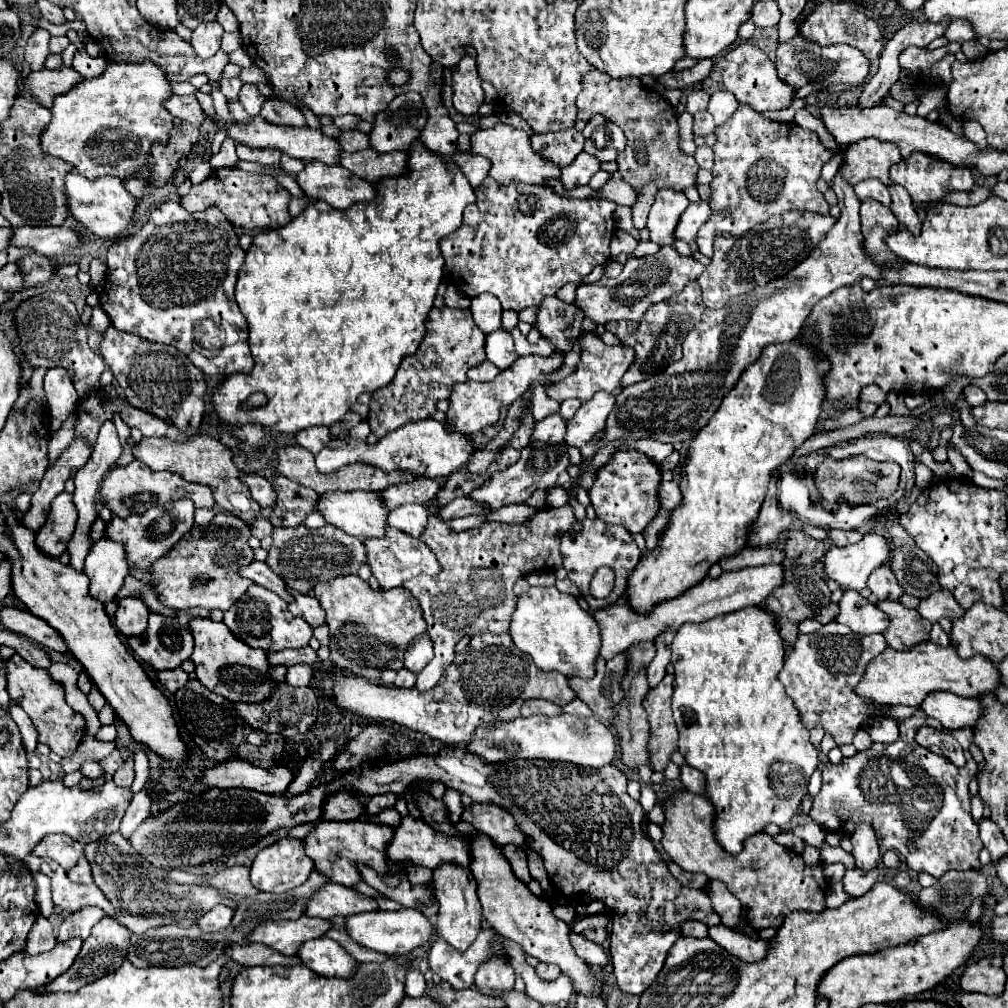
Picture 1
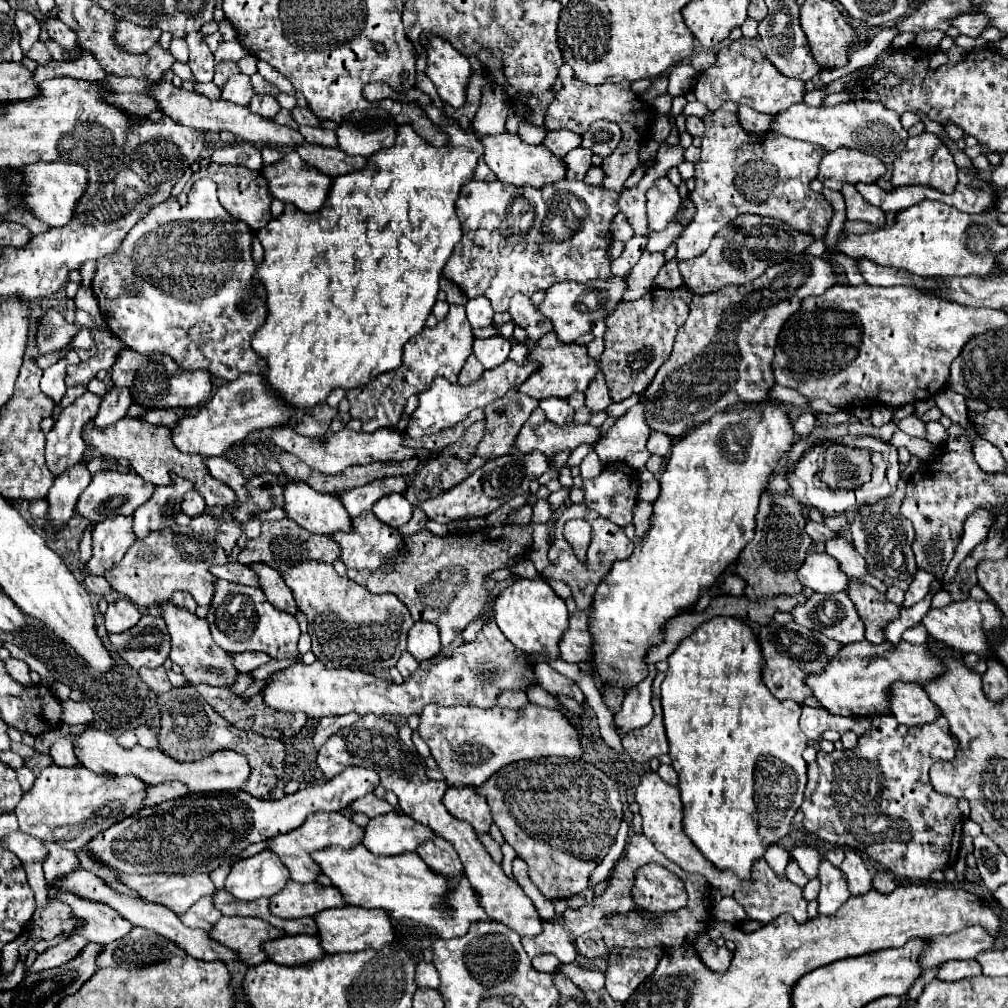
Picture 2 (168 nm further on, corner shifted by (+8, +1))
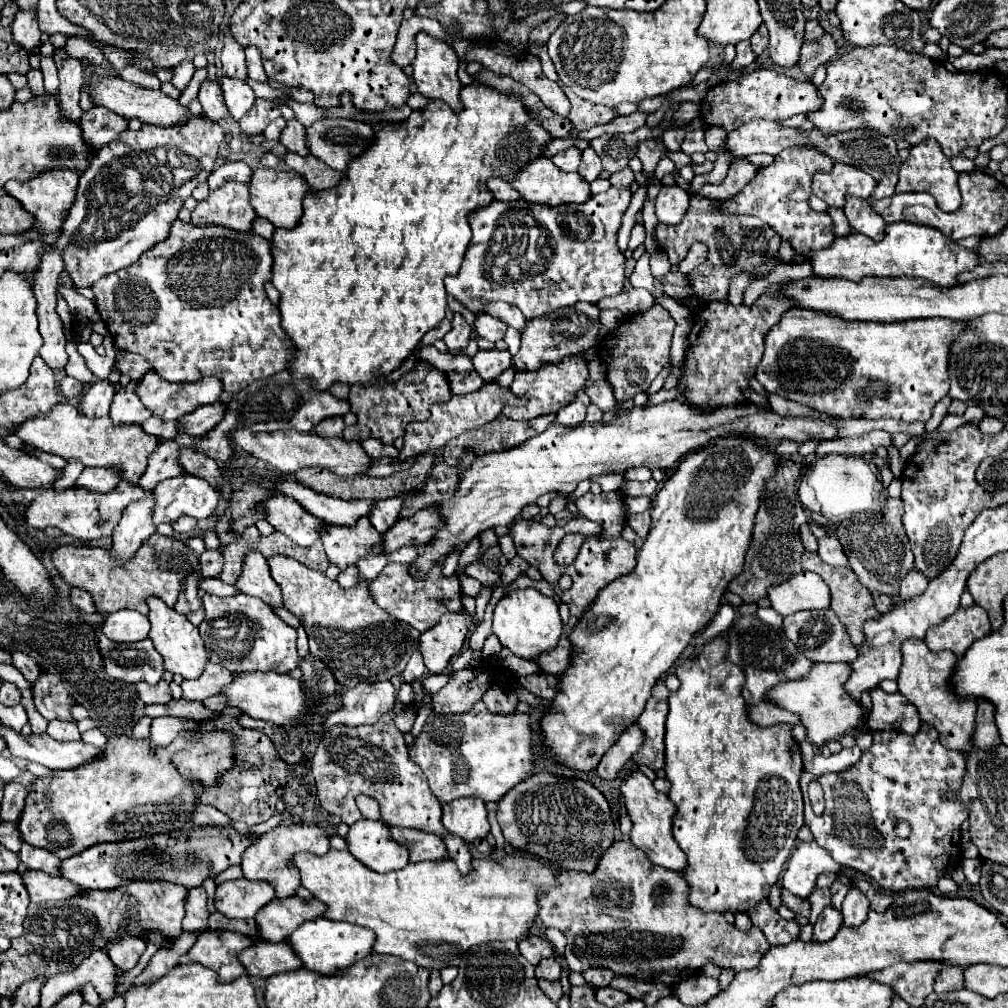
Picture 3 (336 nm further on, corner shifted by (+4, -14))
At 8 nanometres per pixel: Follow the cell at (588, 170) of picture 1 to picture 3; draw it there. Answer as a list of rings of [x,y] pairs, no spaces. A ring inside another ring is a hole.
[[[592,146],[584,148],[582,150],[582,164],[580,164],[580,170],[578,170],[586,182],[592,182],[598,178],[598,174],[602,172],[602,164],[600,164],[600,158],[598,154],[594,152]]]

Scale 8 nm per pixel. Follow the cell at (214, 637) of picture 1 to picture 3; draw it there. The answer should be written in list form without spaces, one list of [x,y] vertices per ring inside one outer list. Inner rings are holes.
[[[150,596],[146,598],[146,604],[150,608],[148,620],[152,624],[152,630],[148,638],[154,642],[154,648],[164,658],[164,670],[172,674],[180,674],[182,678],[198,678],[202,674],[204,664],[208,662],[208,652],[204,648],[204,642],[198,634],[198,628],[182,614],[178,614],[174,608],[168,608],[160,598]]]

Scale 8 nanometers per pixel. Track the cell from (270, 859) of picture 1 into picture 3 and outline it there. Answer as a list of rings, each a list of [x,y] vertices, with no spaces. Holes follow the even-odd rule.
[[[238,878],[216,886],[214,906],[226,918],[254,918],[270,900],[274,900],[274,888],[270,884]]]

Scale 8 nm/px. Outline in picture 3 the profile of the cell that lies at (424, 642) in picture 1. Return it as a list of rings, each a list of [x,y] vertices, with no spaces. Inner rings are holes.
[[[448,612],[434,628],[420,634],[418,646],[430,674],[440,674],[448,668],[452,656],[464,648],[472,624],[474,618],[468,612]]]

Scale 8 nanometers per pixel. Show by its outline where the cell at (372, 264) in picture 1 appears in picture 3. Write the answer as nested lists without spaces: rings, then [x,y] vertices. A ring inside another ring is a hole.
[[[468,84],[468,86],[462,86],[460,92],[460,100],[463,104],[462,112],[452,112],[440,100],[436,100],[436,102],[432,100],[432,102],[428,102],[426,108],[414,110],[404,122],[388,124],[388,126],[380,128],[378,140],[374,140],[374,144],[370,144],[370,148],[366,148],[366,152],[362,152],[362,156],[358,156],[358,160],[350,162],[350,168],[346,168],[346,172],[344,172],[342,184],[338,184],[330,190],[322,190],[322,192],[314,192],[314,190],[308,192],[308,196],[302,202],[304,214],[302,214],[300,222],[290,230],[284,230],[284,228],[274,230],[274,236],[272,236],[272,256],[274,256],[272,284],[280,292],[282,328],[298,348],[296,360],[290,362],[290,370],[296,378],[312,378],[314,390],[328,390],[334,382],[346,382],[350,386],[352,384],[364,384],[364,386],[374,384],[382,376],[394,372],[410,356],[410,352],[416,348],[420,338],[444,318],[444,310],[446,310],[444,278],[458,274],[464,252],[472,238],[468,214],[474,208],[482,208],[494,200],[494,196],[490,196],[490,192],[488,192],[486,182],[492,176],[500,176],[500,178],[514,176],[514,172],[518,172],[518,168],[522,168],[522,164],[528,164],[530,160],[544,156],[546,144],[554,138],[536,118],[532,118],[532,114],[526,110],[522,98],[516,94],[504,94],[504,92],[484,86],[484,84]]]

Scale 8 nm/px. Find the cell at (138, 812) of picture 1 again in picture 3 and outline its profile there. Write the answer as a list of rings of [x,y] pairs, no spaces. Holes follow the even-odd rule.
[[[198,804],[194,810],[194,824],[196,826],[218,826],[218,828],[226,828],[232,824],[230,816],[218,812],[218,808],[208,806],[208,804]]]

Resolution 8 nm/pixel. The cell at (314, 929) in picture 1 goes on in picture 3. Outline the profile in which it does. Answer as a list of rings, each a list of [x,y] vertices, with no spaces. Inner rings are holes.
[[[206,930],[198,936],[198,940],[186,952],[186,956],[192,962],[218,972],[218,978],[222,982],[230,982],[230,980],[234,980],[234,976],[246,974],[246,970],[242,968],[242,964],[236,958],[236,954],[248,946],[252,946],[252,940],[246,936],[240,936],[236,932]]]

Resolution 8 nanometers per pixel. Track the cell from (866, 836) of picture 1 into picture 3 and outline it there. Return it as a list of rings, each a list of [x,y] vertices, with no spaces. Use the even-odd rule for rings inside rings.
[[[852,886],[844,898],[844,904],[842,904],[844,926],[850,926],[850,928],[860,926],[868,918],[868,912],[870,912],[868,898],[864,898],[864,894]]]

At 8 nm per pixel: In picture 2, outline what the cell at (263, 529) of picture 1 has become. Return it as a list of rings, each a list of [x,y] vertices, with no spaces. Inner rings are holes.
[[[226,521],[226,523],[222,523],[220,527],[222,527],[222,529],[218,531],[216,541],[218,541],[218,545],[222,545],[222,547],[226,549],[226,553],[230,555],[230,551],[232,551],[232,547],[236,545],[238,537],[244,533],[244,531],[242,531],[242,525],[240,525],[238,521]]]

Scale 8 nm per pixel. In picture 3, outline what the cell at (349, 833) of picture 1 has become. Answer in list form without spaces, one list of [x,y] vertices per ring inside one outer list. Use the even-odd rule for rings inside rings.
[[[290,824],[290,826],[276,826],[274,830],[258,836],[250,848],[246,848],[242,856],[242,872],[248,880],[260,880],[274,886],[276,898],[288,898],[294,896],[294,892],[300,888],[300,874],[296,868],[288,868],[288,860],[302,850],[310,850],[314,854],[326,854],[330,850],[328,836],[322,828],[310,826],[310,824]]]

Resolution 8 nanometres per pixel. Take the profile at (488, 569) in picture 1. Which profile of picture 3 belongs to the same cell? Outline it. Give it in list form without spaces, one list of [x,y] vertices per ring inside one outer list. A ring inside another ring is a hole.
[[[388,564],[380,576],[370,582],[370,594],[374,598],[374,602],[388,612],[390,616],[394,616],[400,622],[410,624],[412,628],[416,628],[418,632],[426,632],[428,628],[432,628],[442,614],[446,612],[462,612],[464,606],[460,602],[460,582],[456,576],[452,578],[444,578],[442,576],[442,564],[434,566],[428,572],[426,580],[416,580],[408,574],[408,566],[406,564]]]

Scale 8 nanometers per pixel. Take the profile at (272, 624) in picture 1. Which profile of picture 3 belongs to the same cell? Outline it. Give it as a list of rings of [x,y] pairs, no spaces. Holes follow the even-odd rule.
[[[206,594],[202,598],[202,606],[206,610],[204,620],[208,622],[210,630],[204,632],[204,622],[198,626],[198,630],[212,662],[222,664],[230,672],[274,670],[278,674],[288,674],[294,668],[298,668],[300,658],[296,654],[296,630],[288,626],[284,620],[280,620],[266,602],[244,594],[226,596],[226,598]],[[218,618],[228,618],[228,626],[216,630],[214,620]]]

